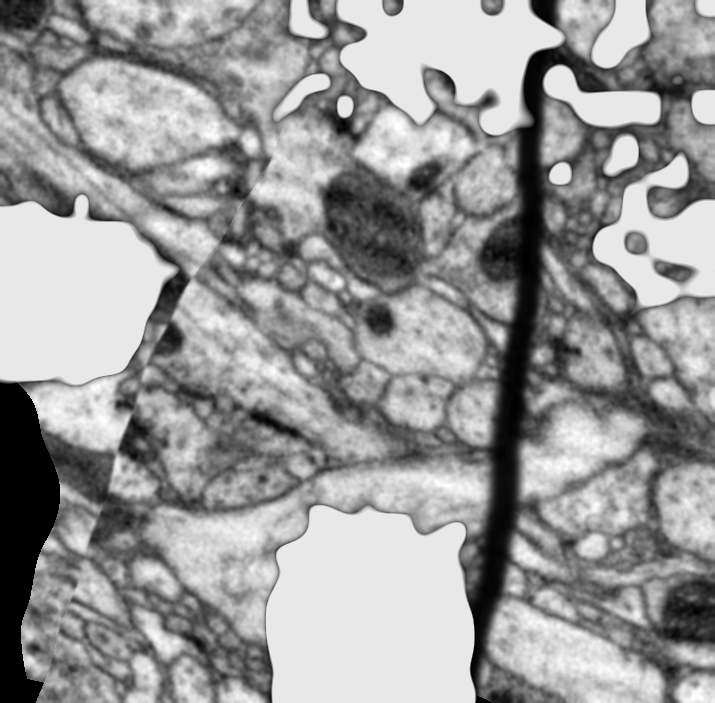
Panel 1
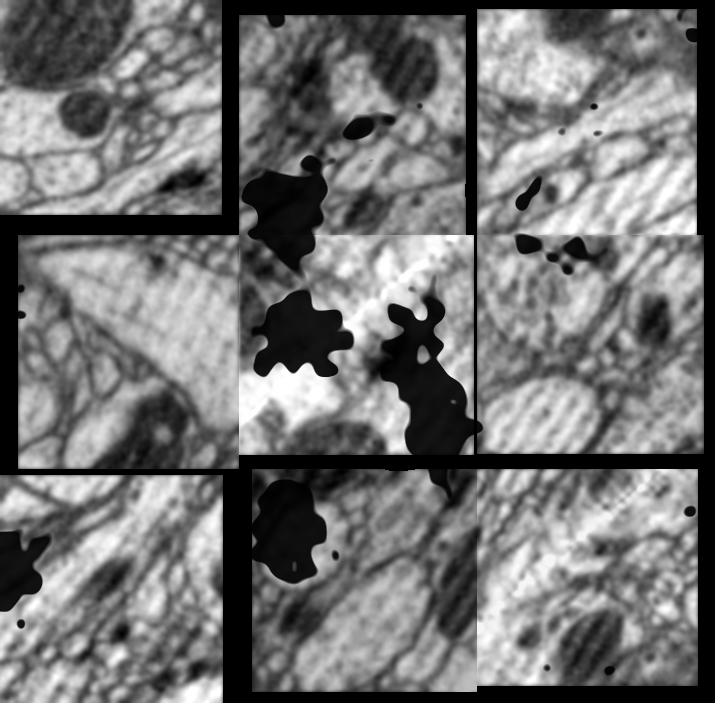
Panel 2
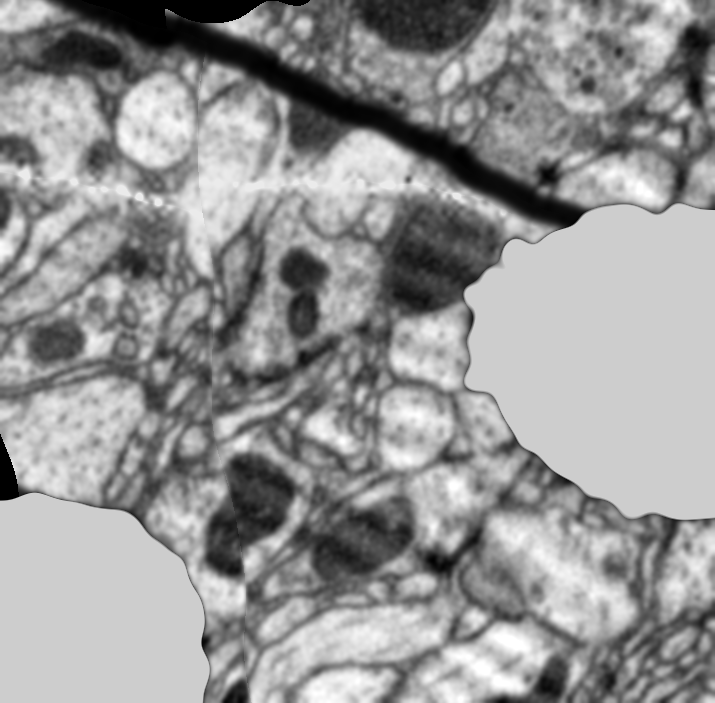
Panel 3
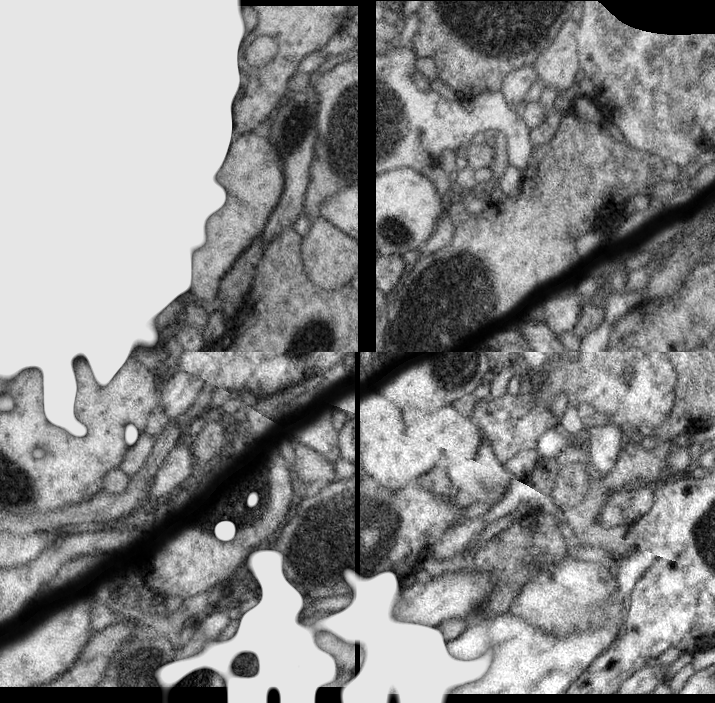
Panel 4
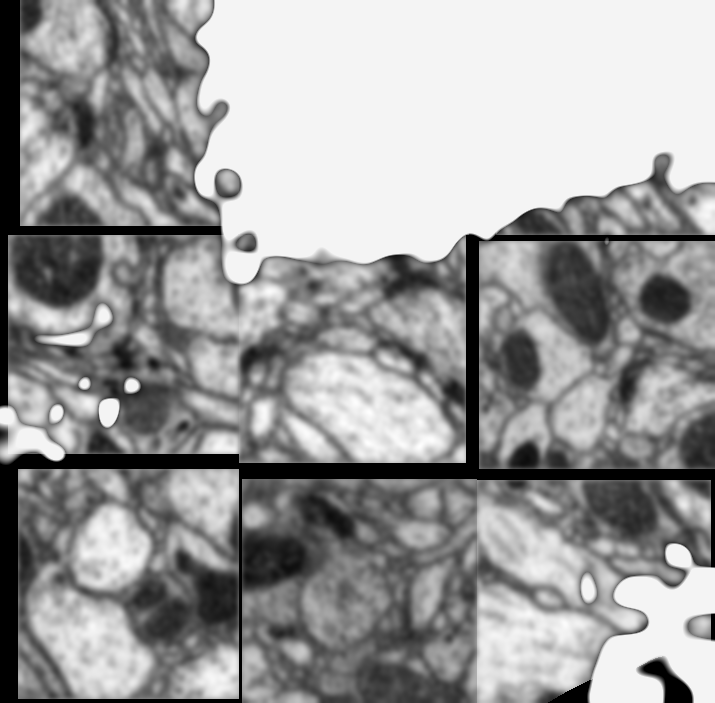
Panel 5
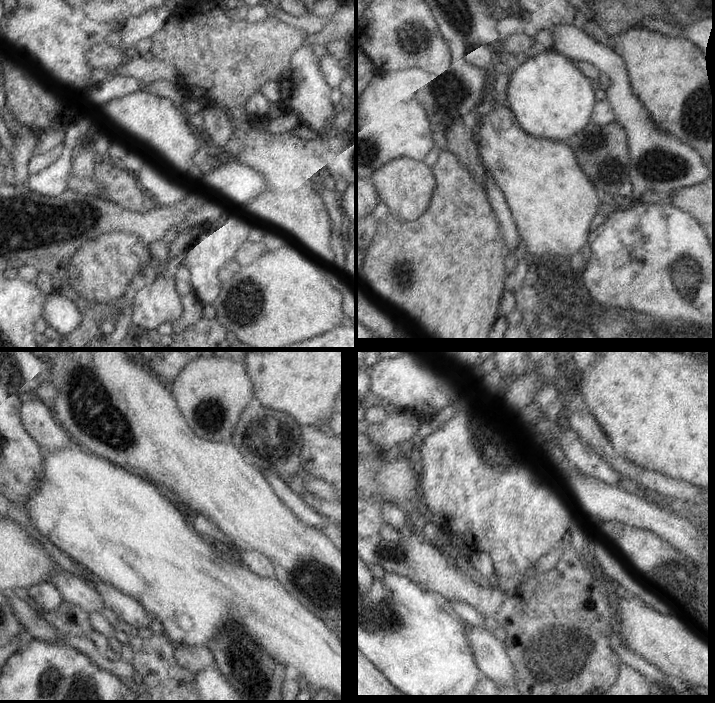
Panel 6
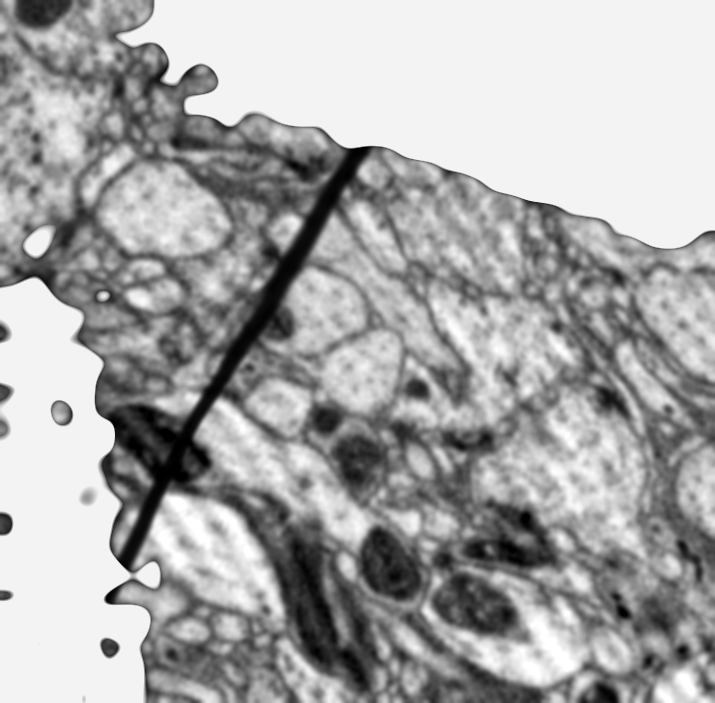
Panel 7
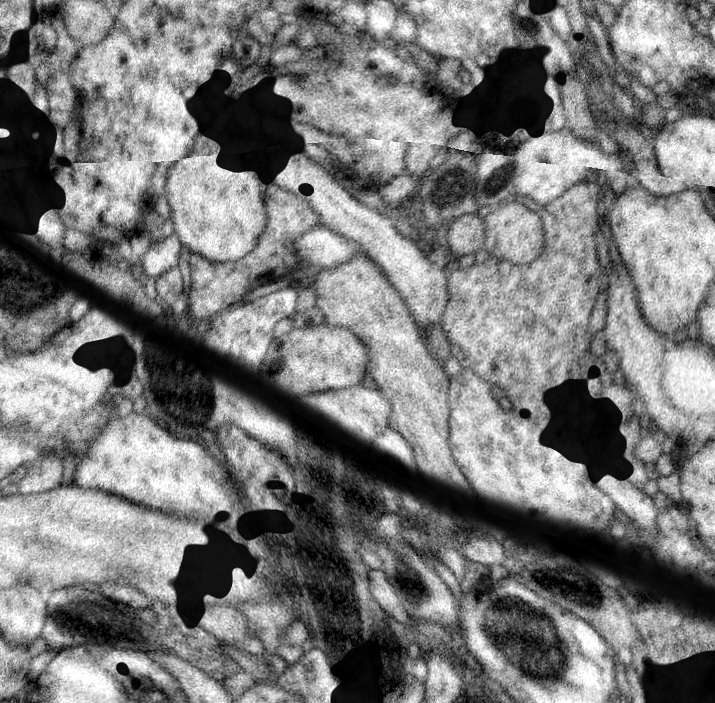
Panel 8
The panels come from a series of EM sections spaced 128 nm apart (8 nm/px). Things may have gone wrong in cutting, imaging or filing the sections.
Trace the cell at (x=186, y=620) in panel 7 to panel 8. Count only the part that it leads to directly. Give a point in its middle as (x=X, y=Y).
(x=227, y=625)

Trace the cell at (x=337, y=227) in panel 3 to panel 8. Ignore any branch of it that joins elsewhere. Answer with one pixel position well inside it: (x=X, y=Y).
(x=511, y=232)

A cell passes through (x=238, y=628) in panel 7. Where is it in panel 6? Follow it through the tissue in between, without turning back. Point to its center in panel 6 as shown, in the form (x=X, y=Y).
(x=127, y=607)

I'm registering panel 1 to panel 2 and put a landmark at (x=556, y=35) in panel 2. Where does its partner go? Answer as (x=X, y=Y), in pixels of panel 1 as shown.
(x=562, y=467)

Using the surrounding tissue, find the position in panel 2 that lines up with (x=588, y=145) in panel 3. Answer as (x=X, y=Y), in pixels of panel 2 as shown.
(x=514, y=366)

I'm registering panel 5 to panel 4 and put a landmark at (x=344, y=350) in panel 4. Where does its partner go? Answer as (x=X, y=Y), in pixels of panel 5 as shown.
(x=633, y=305)

